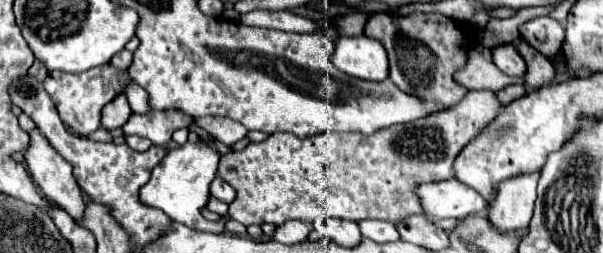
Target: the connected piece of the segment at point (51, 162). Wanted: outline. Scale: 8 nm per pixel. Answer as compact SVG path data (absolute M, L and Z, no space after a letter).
M38 129L30 131L30 147L26 151L26 165L28 165L28 171L32 175L32 179L36 181L36 185L40 187L40 191L50 199L54 201L58 207L62 207L70 217L74 219L82 219L82 213L86 209L86 203L82 199L82 191L78 189L78 183L74 181L74 175L72 175L72 165L68 161L64 161L54 149L52 145L46 141L46 137L42 137L42 133L38 133Z

